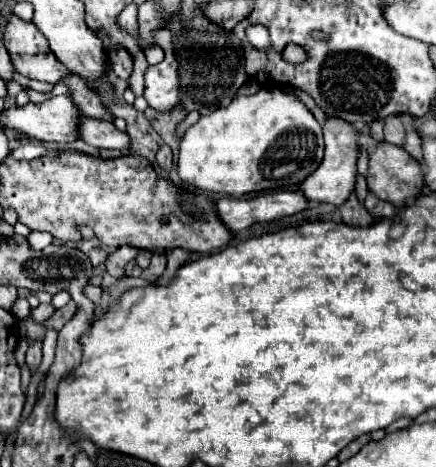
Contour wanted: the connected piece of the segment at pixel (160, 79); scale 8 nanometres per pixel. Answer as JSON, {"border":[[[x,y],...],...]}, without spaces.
{"border":[[[167,29],[155,31],[157,45],[165,51],[165,59],[145,71],[145,99],[149,107],[159,111],[169,111],[179,103],[179,79],[177,79],[177,59],[173,53],[171,33]]]}

